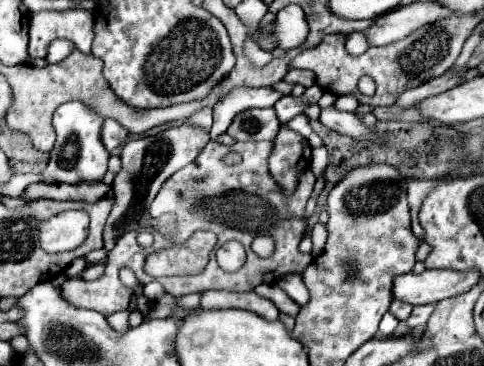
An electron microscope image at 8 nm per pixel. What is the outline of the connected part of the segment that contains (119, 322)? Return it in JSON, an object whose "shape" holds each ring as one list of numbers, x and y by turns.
{"shape":[[125,310,125,312,117,312,117,314,109,316,107,322,109,322,109,326,111,326,113,330,117,330,117,332,127,332,127,330,129,330,127,318,129,318,129,312]]}

